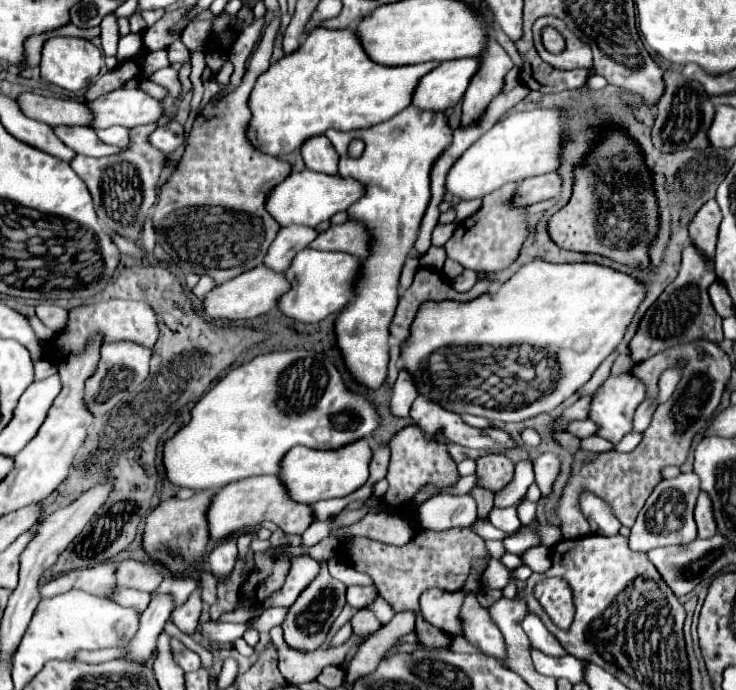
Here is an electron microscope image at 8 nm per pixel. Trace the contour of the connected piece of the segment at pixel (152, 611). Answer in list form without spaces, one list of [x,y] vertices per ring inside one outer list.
[[[158,596],[148,604],[148,608],[142,614],[138,632],[124,648],[124,650],[128,650],[122,656],[124,660],[146,664],[154,656],[154,650],[158,646],[158,636],[162,634],[162,628],[170,616],[170,610],[172,610],[170,596]]]

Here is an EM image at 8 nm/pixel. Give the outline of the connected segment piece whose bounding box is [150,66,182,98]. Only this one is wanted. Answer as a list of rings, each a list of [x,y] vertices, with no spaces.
[[[170,66],[168,68],[162,68],[162,70],[156,70],[150,76],[150,80],[156,82],[156,84],[160,84],[162,88],[166,88],[168,90],[168,96],[172,96],[172,98],[176,98],[180,94],[180,90],[182,90],[180,80],[178,80],[178,72],[174,68],[170,68]]]

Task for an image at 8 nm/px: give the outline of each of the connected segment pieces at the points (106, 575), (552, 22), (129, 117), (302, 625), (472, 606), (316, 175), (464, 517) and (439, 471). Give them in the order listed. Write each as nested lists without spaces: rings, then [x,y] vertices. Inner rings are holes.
[[[104,562],[104,564],[94,566],[94,568],[82,568],[82,570],[66,572],[62,576],[46,582],[40,588],[40,596],[52,598],[52,596],[58,596],[58,594],[68,592],[72,588],[84,590],[84,592],[94,594],[94,596],[106,596],[116,586],[114,570],[116,570],[116,562]]]
[[[542,16],[534,22],[532,26],[532,34],[534,34],[534,46],[538,50],[538,54],[542,56],[544,62],[548,62],[550,66],[558,68],[558,70],[572,70],[572,68],[586,68],[590,70],[590,76],[594,76],[594,66],[592,66],[592,50],[590,46],[586,46],[586,42],[582,42],[578,36],[574,36],[574,32],[560,20],[554,16]],[[544,26],[554,26],[558,28],[564,38],[566,38],[566,50],[560,56],[552,56],[544,50],[542,42],[540,42],[540,30]]]
[[[134,84],[102,94],[100,98],[86,102],[86,106],[94,116],[90,122],[90,128],[94,130],[110,126],[134,128],[156,122],[162,116],[162,104]]]
[[[320,562],[320,572],[318,576],[302,590],[298,600],[288,608],[286,620],[282,622],[284,628],[284,640],[288,642],[290,648],[302,650],[302,652],[314,652],[324,644],[324,638],[336,620],[336,596],[344,596],[346,586],[338,580],[334,580],[328,572],[326,562]]]
[[[468,594],[460,608],[460,626],[466,642],[480,648],[484,654],[506,662],[506,642],[498,626],[490,620],[490,614],[482,610],[474,594]]]
[[[300,170],[300,172],[290,172],[286,180],[282,180],[270,196],[266,198],[266,210],[270,210],[270,216],[280,224],[280,226],[290,226],[290,224],[302,224],[302,226],[316,226],[318,222],[330,220],[332,214],[346,210],[352,202],[356,202],[362,196],[364,188],[360,182],[354,182],[352,178],[342,178],[342,176],[328,176],[322,172],[314,170]]]
[[[432,496],[414,510],[412,528],[448,530],[454,526],[472,526],[476,522],[476,504],[470,496]]]
[[[406,426],[398,434],[394,434],[394,438],[390,440],[390,452],[392,452],[390,466],[388,466],[388,474],[386,474],[386,480],[390,486],[382,498],[388,508],[410,510],[416,494],[424,486],[432,484],[436,488],[448,488],[460,480],[456,462],[452,460],[446,444],[442,444],[434,438],[426,438],[418,426]]]

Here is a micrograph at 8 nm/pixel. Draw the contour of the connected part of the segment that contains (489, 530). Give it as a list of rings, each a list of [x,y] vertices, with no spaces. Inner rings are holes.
[[[476,522],[474,524],[476,534],[480,534],[484,540],[504,540],[508,536],[514,536],[516,532],[502,532],[498,528],[494,528],[490,522]]]

